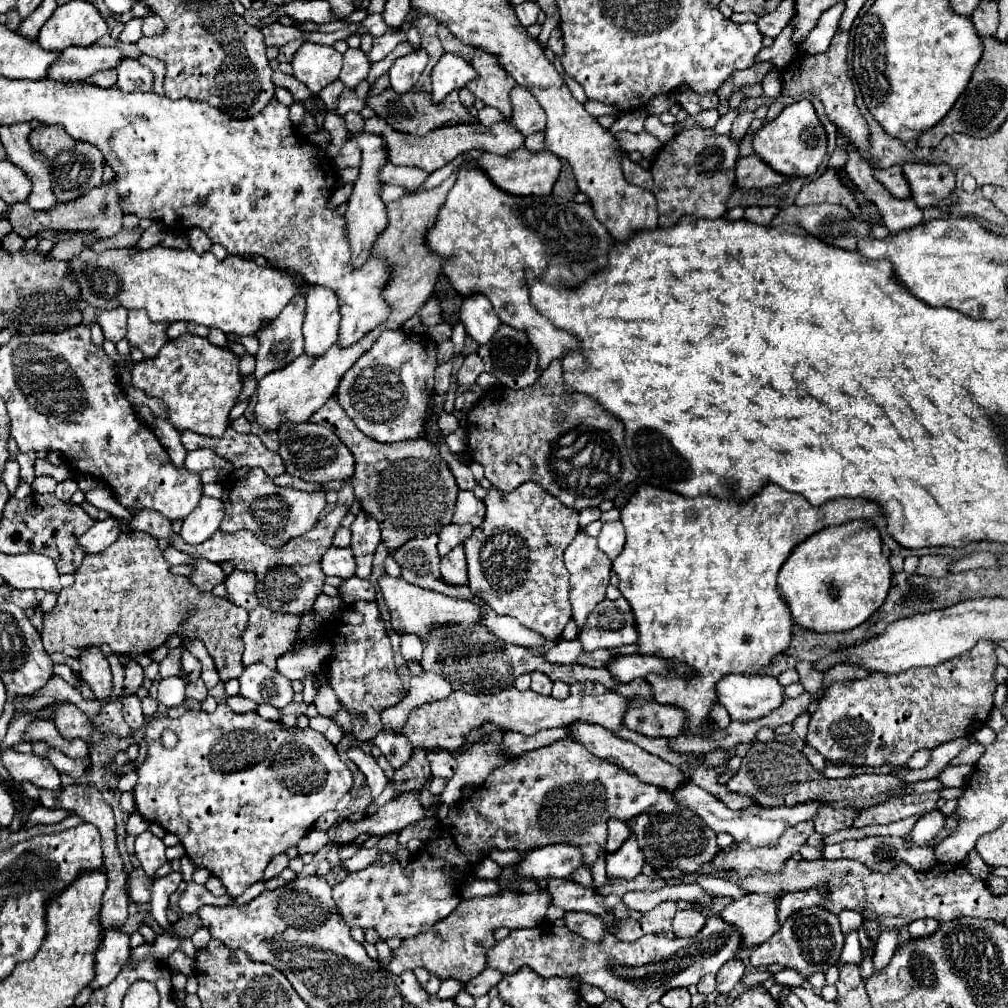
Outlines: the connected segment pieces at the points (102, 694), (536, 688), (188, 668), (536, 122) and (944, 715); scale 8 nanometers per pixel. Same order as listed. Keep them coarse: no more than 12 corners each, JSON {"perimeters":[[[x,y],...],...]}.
{"perimeters":[[[98,647],[82,649],[80,677],[96,701],[112,695],[112,673]],[[532,673],[530,689],[550,695],[552,681],[542,673]],[[182,645],[182,669],[188,681],[200,679],[200,661]],[[524,87],[512,91],[512,125],[522,135],[546,129],[546,113]],[[992,641],[936,667],[832,685],[808,745],[904,767],[984,727]]]}

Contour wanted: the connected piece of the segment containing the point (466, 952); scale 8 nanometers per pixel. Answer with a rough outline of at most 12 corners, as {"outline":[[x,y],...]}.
{"outline":[[548,893],[468,899],[392,951],[390,973],[424,967],[468,983],[500,927],[544,921]]}

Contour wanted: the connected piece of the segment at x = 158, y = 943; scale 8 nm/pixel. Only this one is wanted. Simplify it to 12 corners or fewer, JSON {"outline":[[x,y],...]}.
{"outline":[[162,933],[152,945],[132,949],[134,959],[166,961],[182,937]]}

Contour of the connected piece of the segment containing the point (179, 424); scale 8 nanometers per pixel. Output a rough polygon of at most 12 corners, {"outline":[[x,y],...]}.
{"outline":[[186,333],[132,367],[176,431],[220,437],[244,383]]}

